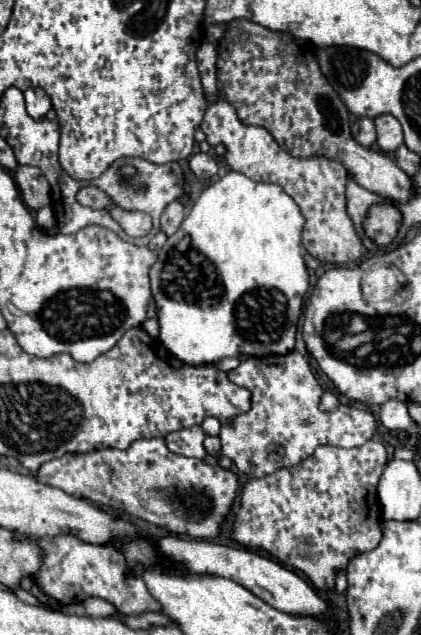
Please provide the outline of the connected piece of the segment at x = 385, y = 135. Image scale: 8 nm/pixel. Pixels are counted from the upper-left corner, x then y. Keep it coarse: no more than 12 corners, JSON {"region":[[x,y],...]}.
{"region":[[392,115],[374,119],[378,147],[394,153],[404,143],[402,127]]}

